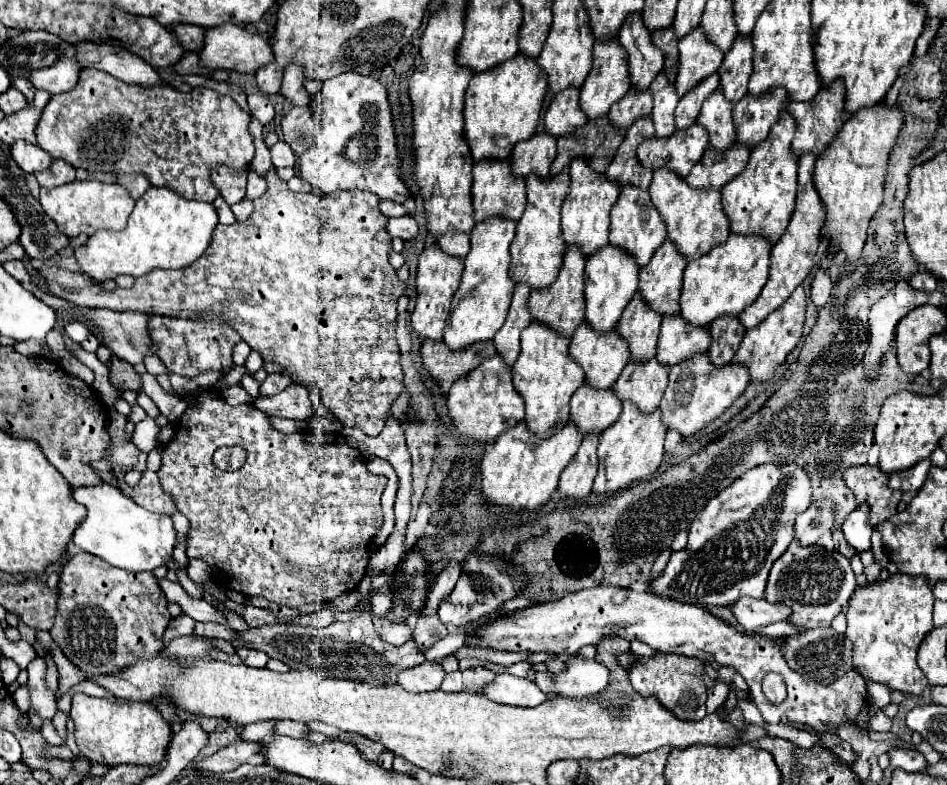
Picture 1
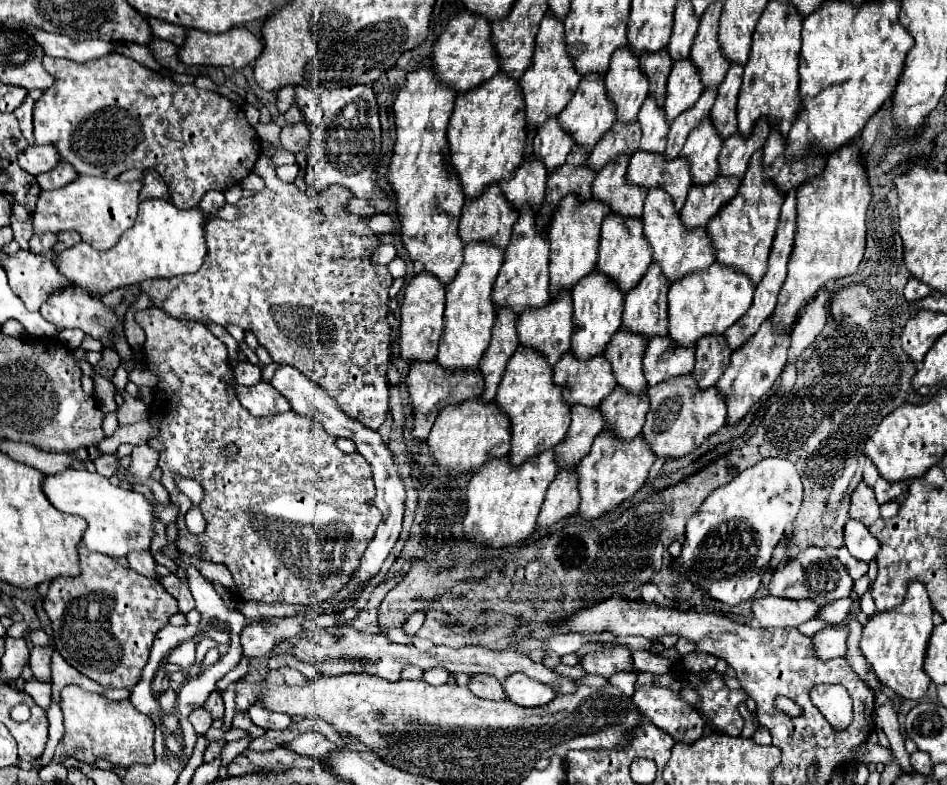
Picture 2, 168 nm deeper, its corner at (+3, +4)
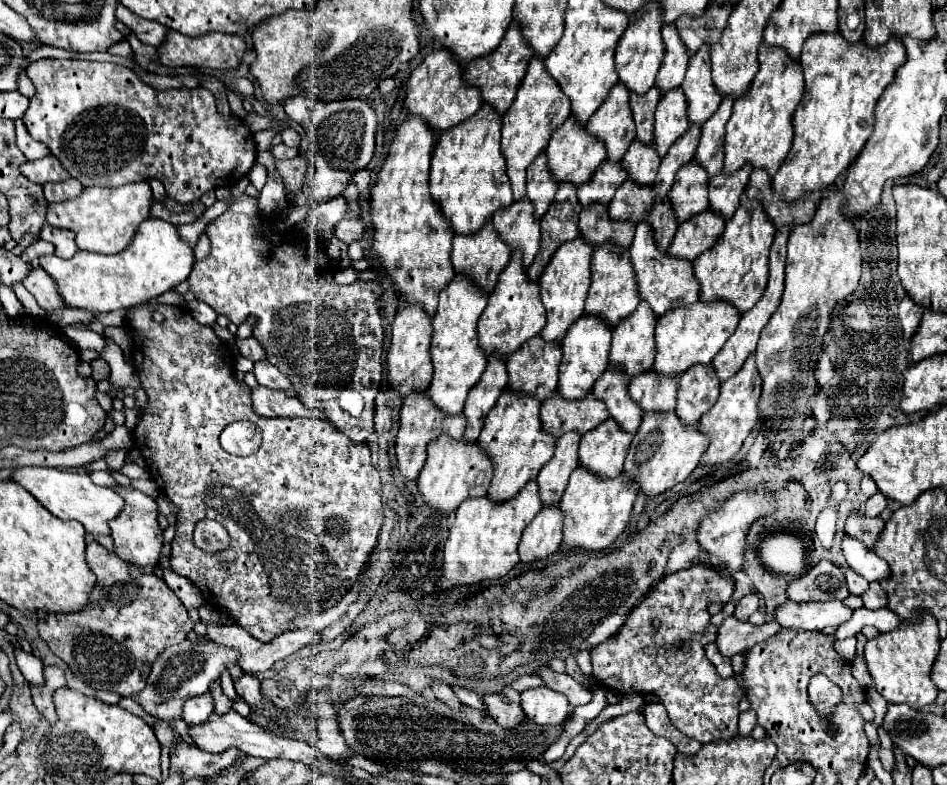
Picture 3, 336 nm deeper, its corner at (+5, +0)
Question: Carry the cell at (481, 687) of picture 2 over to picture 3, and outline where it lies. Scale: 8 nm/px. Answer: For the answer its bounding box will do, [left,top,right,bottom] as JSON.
[482,695,526,727]

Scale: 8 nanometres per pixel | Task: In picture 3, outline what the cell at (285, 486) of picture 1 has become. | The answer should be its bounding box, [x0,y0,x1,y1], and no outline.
[126,303,382,643]

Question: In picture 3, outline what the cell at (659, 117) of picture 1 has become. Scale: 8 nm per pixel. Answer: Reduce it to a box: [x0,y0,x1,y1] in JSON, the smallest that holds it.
[622,139,660,187]

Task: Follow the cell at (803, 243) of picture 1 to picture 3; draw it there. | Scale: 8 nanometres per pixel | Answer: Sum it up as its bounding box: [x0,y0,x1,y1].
[714,231,788,381]

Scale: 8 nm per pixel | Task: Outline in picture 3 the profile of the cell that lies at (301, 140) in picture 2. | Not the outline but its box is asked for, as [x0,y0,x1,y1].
[270,143,298,159]

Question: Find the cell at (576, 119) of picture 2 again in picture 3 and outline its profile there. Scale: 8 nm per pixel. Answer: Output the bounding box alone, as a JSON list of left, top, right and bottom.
[546,117,606,187]

